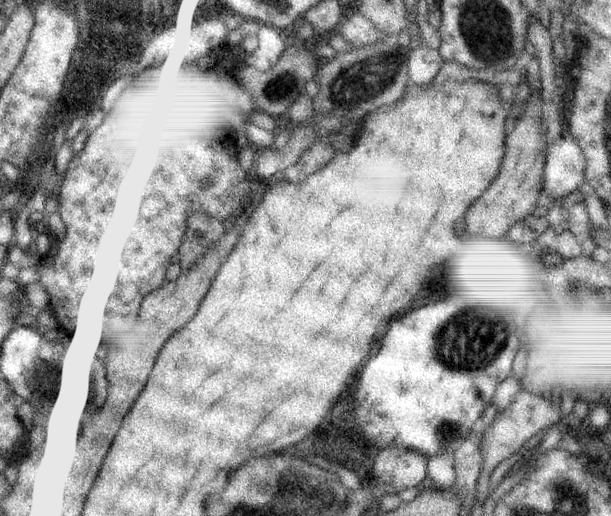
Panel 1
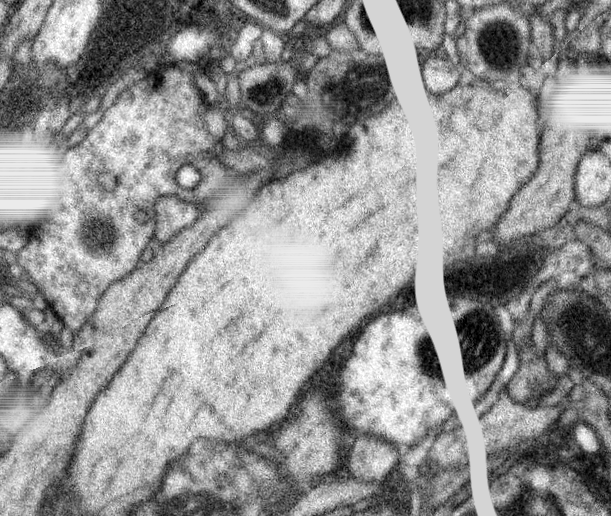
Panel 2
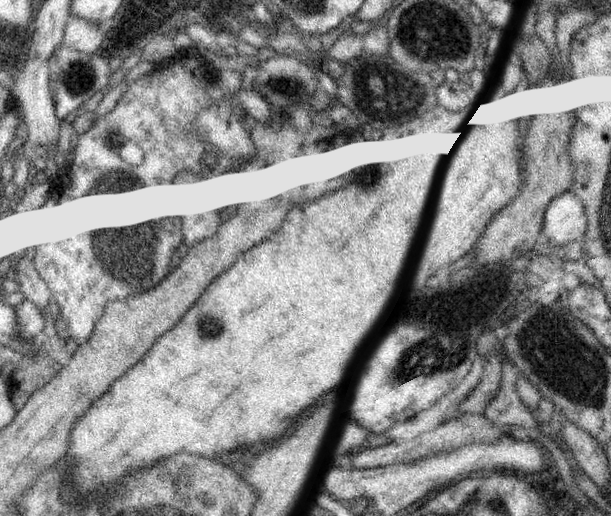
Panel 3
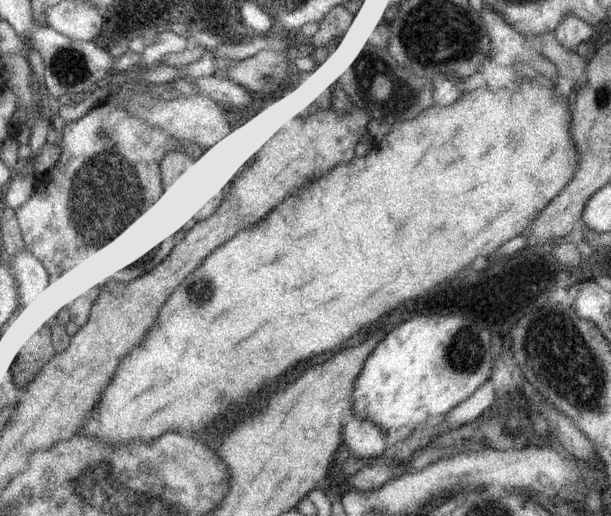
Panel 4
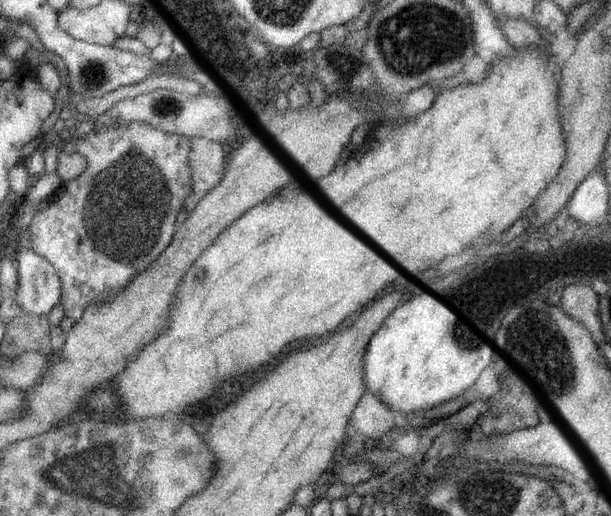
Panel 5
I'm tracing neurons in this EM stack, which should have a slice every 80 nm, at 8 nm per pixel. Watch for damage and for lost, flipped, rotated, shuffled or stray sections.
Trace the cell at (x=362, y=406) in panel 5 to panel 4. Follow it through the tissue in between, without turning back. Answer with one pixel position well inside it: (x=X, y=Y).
(x=363, y=440)

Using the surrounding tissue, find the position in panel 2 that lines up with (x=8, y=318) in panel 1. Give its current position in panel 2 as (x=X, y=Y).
(x=2, y=295)

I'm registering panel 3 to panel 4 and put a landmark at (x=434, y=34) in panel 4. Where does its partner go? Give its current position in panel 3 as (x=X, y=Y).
(x=428, y=37)

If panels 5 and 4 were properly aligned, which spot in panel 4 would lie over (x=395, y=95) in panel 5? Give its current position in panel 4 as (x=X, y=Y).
(x=414, y=92)

